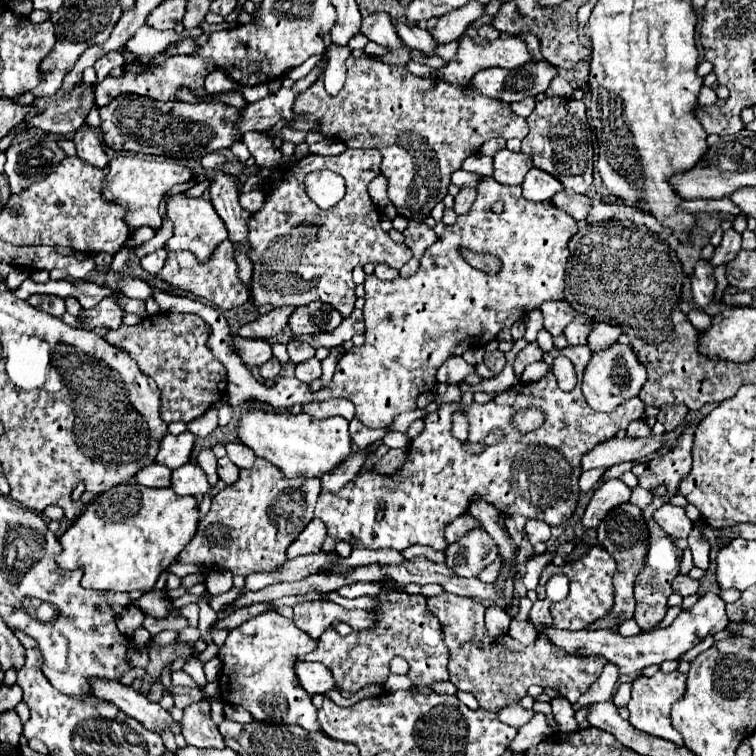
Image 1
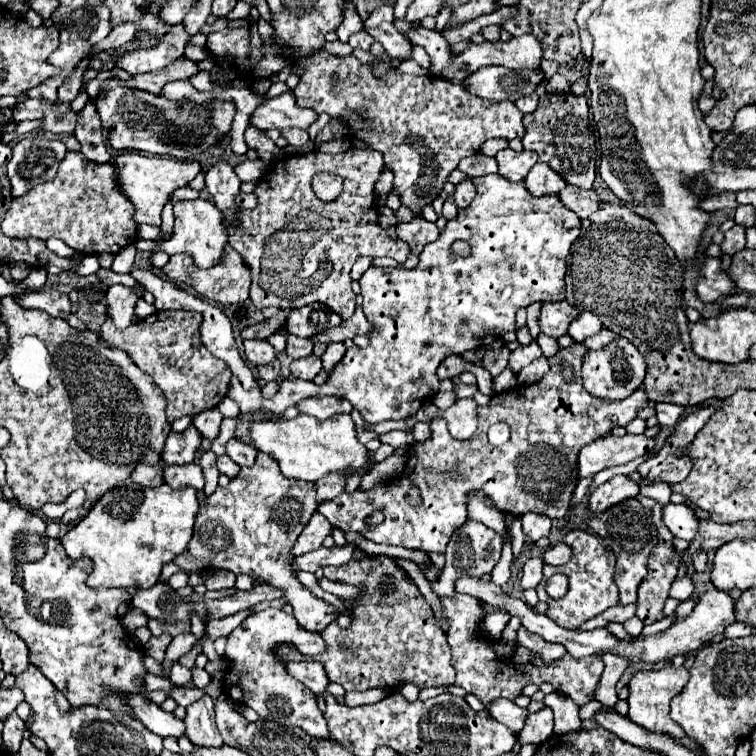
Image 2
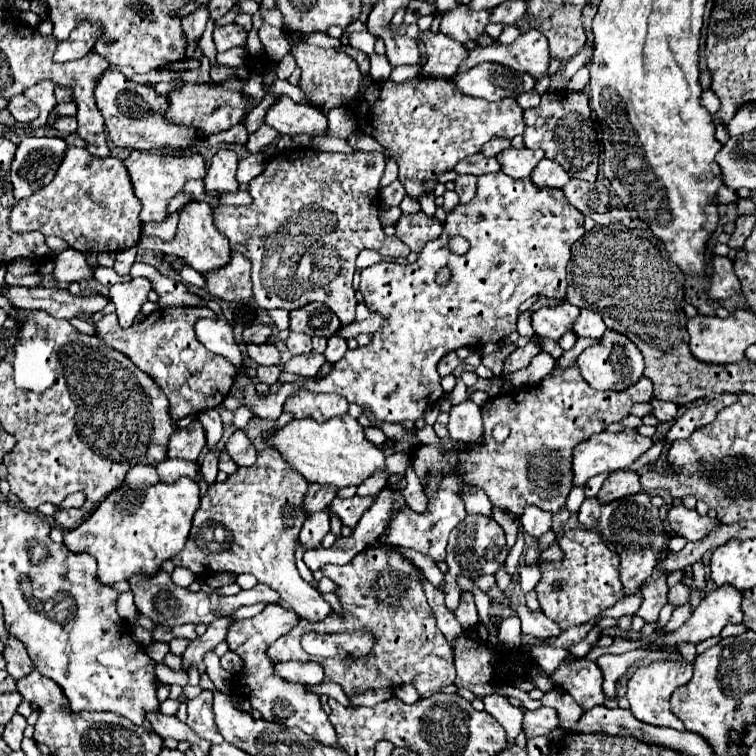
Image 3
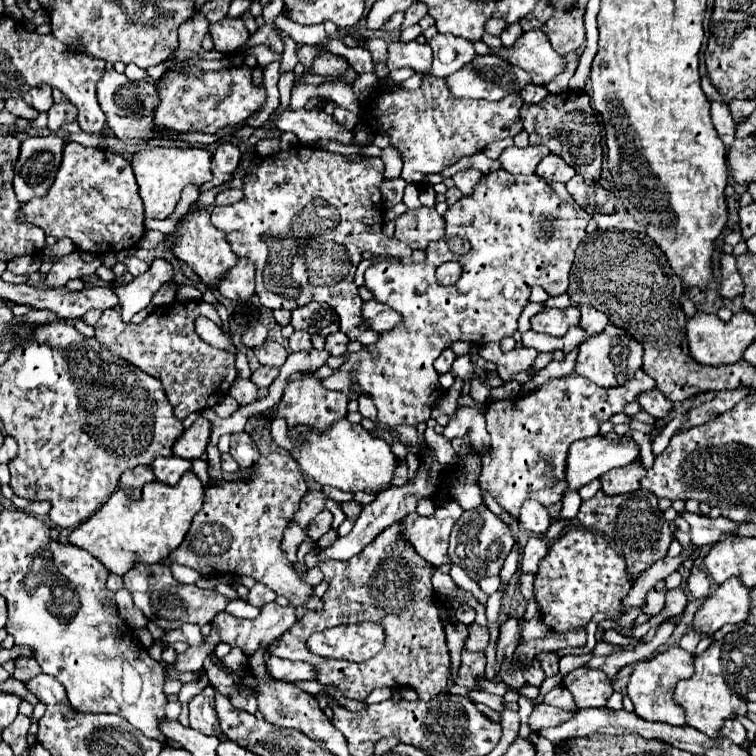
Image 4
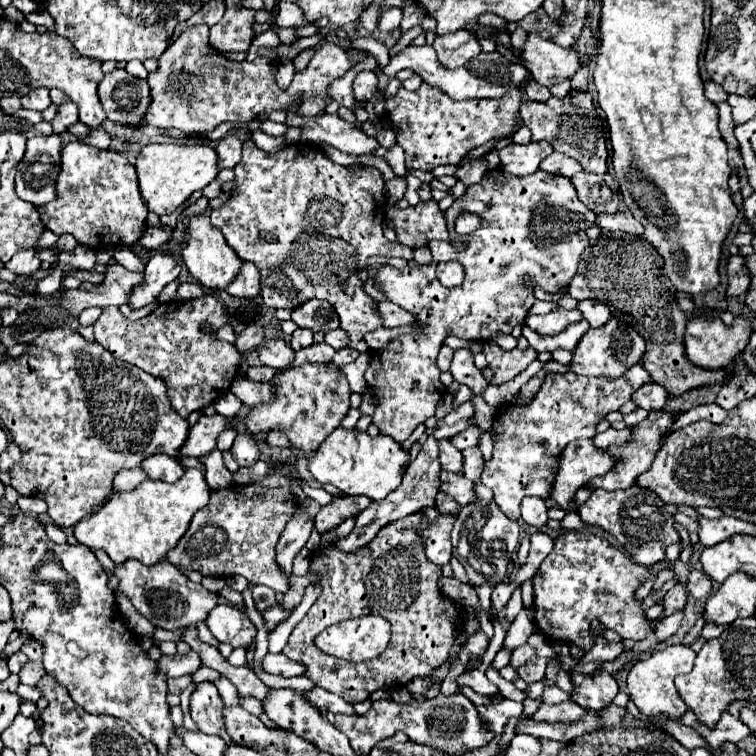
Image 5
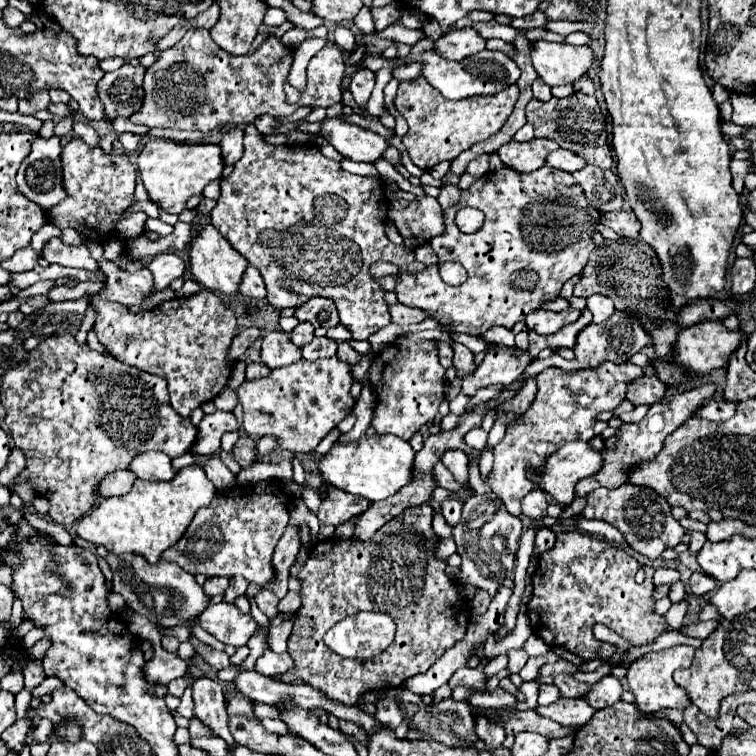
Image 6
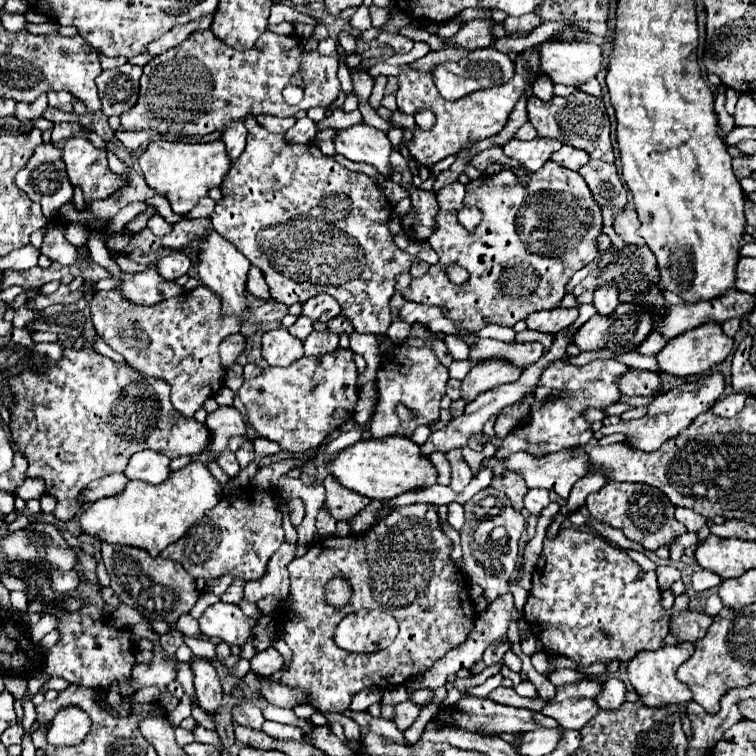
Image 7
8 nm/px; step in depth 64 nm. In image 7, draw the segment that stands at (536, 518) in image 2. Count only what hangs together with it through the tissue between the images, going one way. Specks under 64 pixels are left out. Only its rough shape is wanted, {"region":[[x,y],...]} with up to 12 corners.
{"region":[[544,488],[528,490],[524,508],[540,514],[550,504],[550,492]]}

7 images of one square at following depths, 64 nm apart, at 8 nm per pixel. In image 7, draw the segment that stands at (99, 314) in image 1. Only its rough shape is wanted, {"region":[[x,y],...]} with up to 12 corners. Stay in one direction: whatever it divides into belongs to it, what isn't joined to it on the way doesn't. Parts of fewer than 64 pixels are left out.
{"region":[[184,250],[158,260],[160,276],[176,280],[188,272],[192,260]]}

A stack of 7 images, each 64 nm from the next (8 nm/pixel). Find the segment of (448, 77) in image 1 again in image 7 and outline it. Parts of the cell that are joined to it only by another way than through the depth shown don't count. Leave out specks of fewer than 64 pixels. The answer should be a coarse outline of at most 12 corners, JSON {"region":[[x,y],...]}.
{"region":[[544,42],[542,72],[566,86],[596,78],[602,48]]}

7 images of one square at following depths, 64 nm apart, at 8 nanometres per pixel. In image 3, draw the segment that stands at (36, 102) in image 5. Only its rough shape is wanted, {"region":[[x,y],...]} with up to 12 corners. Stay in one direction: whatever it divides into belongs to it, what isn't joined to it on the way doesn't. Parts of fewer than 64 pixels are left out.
{"region":[[46,80],[24,92],[40,108],[31,128],[43,127],[56,104],[56,84]]}

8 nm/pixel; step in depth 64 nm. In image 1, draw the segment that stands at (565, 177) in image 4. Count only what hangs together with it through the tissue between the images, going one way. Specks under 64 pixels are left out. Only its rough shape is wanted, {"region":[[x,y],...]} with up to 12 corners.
{"region":[[532,168],[522,182],[524,198],[550,200],[564,186],[552,174]]}

